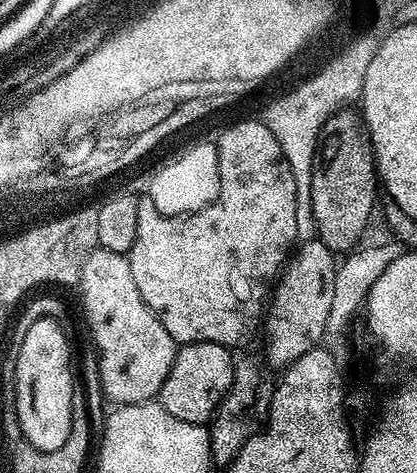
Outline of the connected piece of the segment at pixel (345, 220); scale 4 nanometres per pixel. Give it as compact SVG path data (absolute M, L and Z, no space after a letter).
M354 109L332 114L319 138L311 175L311 203L317 238L328 249L346 253L359 244L374 215L376 189L378 193L375 153L363 116Z

